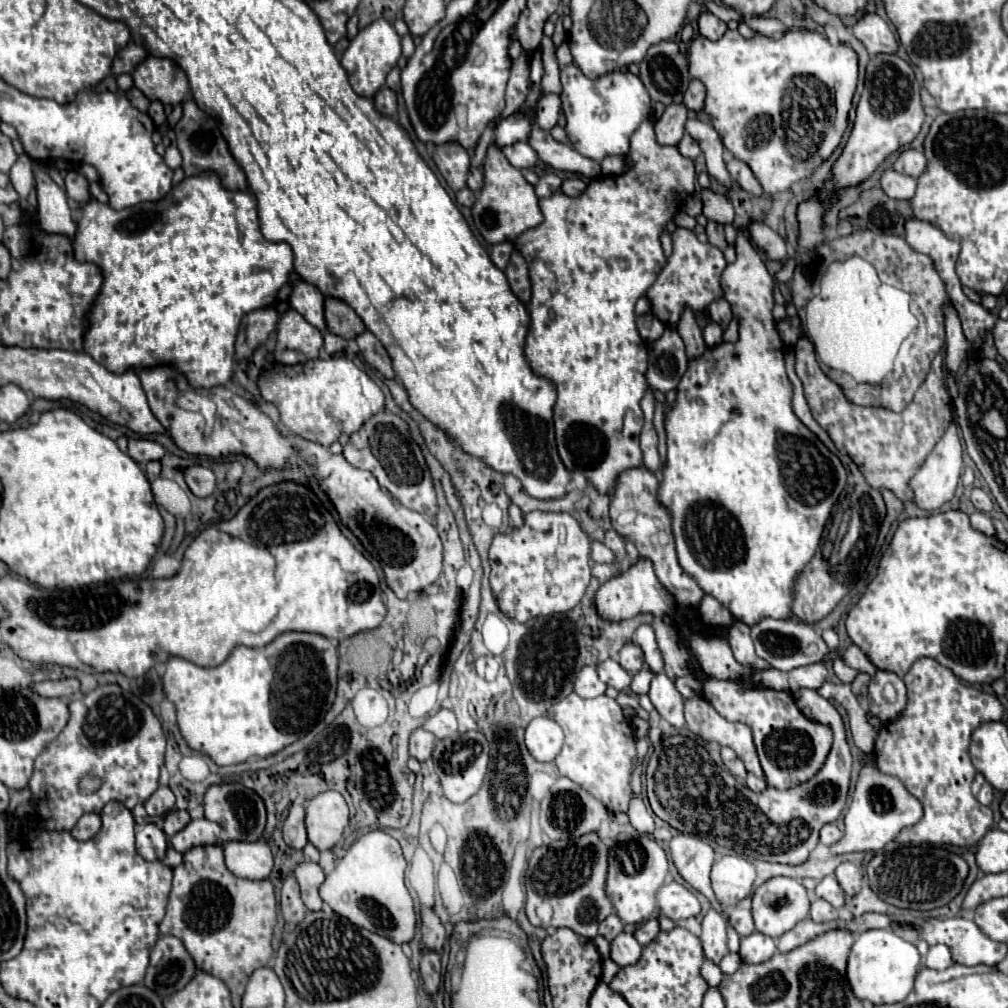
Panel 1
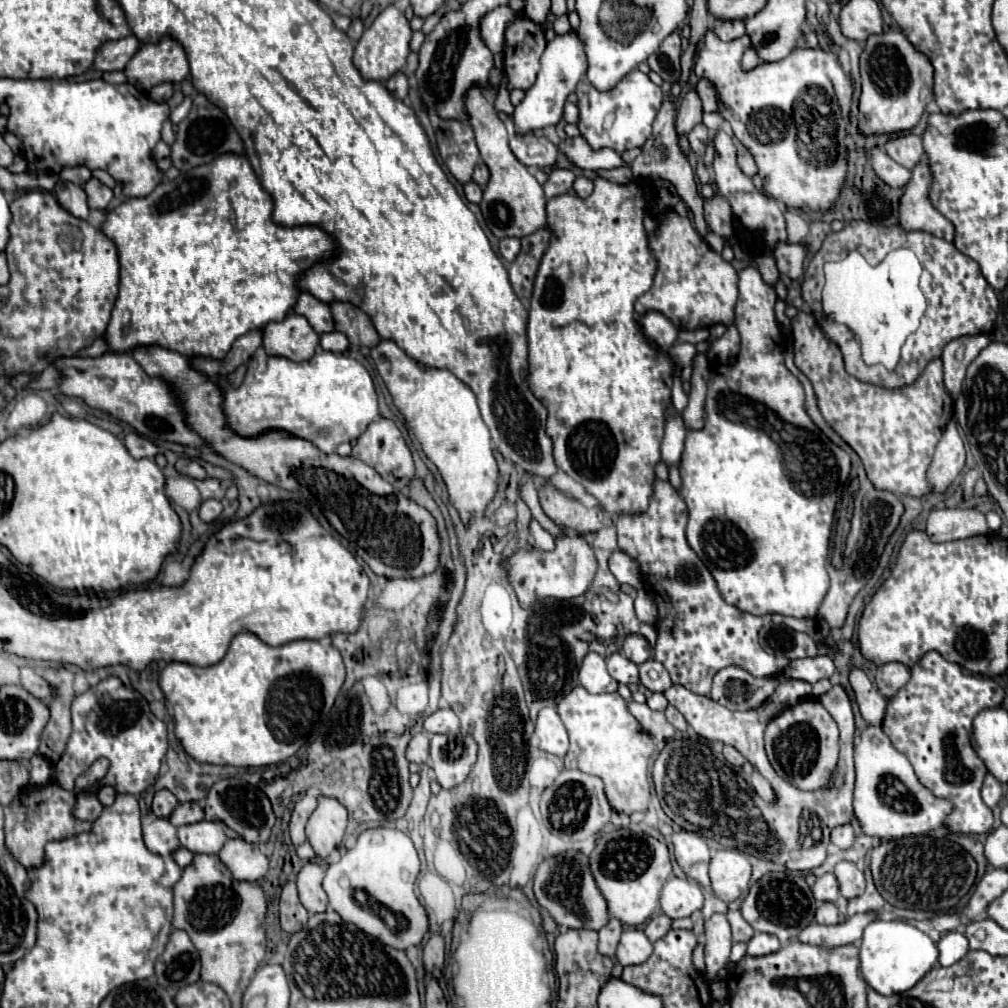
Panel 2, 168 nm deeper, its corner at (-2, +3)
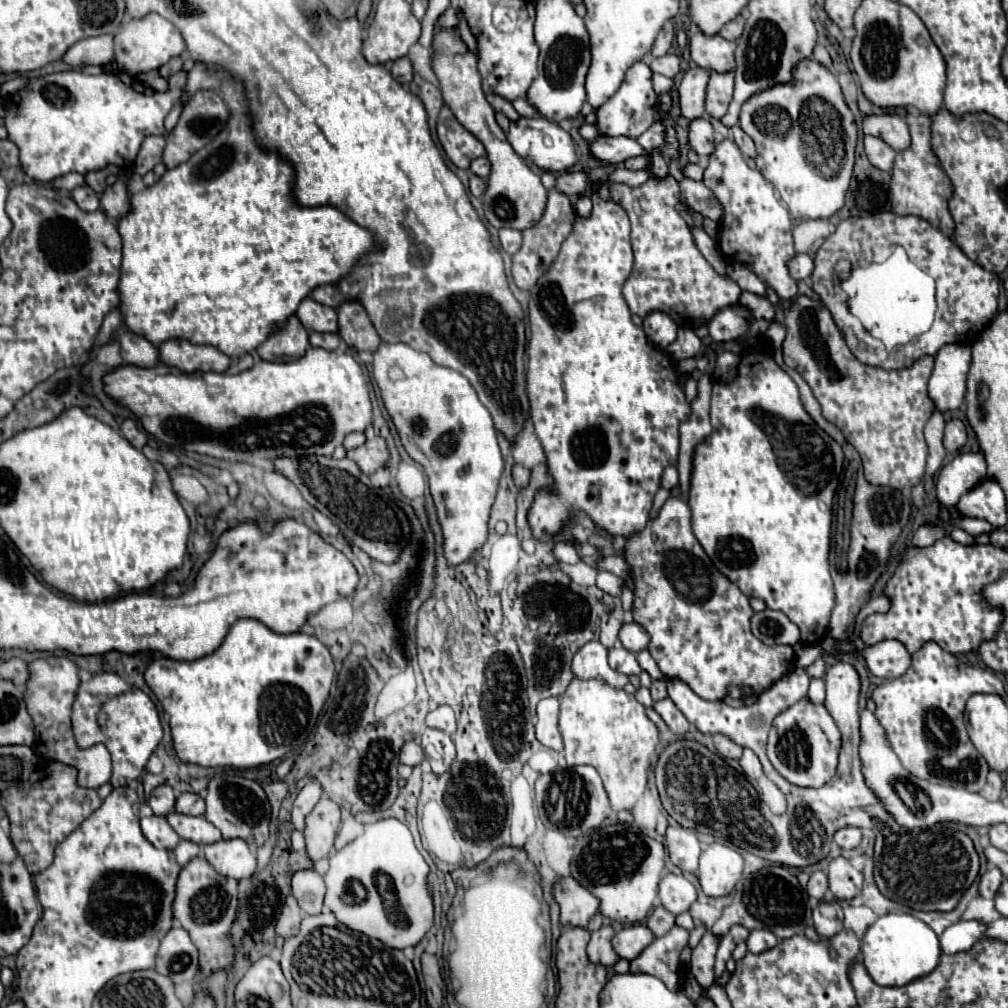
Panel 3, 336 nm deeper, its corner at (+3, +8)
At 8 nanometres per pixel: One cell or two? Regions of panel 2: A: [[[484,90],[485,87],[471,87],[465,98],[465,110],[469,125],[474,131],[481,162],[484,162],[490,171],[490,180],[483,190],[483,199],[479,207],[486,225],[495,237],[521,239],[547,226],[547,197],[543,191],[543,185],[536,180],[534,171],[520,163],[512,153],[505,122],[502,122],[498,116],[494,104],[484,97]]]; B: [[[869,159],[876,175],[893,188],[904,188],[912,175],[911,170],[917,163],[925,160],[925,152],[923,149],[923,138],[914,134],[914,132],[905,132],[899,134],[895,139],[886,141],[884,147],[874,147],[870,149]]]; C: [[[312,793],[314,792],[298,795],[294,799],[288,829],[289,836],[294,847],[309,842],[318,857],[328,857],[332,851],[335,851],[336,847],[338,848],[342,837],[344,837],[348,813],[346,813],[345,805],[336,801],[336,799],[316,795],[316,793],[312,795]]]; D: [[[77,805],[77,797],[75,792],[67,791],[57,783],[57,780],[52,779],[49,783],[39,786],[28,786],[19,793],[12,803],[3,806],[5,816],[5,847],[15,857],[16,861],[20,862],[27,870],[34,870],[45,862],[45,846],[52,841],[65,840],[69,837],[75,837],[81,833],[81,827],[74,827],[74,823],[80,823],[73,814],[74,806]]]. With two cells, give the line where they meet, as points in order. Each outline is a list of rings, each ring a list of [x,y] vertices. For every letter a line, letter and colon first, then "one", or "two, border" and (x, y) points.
A: one
B: two, border (883, 147), (891, 158), (911, 169)
C: two, border (318, 795), (316, 798), (317, 805), (307, 818), (304, 828), (307, 841)
D: one

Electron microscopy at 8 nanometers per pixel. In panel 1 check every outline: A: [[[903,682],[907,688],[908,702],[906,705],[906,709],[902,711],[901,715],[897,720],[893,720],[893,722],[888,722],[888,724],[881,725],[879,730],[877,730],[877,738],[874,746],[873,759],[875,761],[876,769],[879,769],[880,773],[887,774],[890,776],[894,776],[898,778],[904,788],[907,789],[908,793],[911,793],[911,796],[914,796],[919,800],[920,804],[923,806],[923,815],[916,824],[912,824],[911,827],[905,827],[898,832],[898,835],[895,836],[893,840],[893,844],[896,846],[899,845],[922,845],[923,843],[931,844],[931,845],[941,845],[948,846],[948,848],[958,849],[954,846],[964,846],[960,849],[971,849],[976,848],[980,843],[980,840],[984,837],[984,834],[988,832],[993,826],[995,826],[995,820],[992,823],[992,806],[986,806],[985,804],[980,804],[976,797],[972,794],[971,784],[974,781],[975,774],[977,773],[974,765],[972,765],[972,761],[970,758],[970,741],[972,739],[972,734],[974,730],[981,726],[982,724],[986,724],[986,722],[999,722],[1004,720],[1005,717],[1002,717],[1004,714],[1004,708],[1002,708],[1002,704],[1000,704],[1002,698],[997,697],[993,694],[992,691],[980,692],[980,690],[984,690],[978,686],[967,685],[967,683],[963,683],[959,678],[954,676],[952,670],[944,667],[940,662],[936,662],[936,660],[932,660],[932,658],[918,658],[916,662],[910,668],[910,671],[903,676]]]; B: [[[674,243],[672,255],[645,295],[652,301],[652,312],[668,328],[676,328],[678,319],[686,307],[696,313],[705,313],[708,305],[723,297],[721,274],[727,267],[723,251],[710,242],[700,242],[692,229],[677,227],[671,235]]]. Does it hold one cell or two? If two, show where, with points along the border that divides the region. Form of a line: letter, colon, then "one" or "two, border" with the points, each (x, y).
A: one
B: one

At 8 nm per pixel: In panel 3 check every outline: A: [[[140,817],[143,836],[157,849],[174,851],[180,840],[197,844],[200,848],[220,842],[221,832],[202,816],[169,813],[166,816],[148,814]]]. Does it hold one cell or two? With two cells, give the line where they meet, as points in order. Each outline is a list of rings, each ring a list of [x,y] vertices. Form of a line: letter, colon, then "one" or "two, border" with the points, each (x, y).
A: two, border (166, 816), (168, 825), (182, 839)

